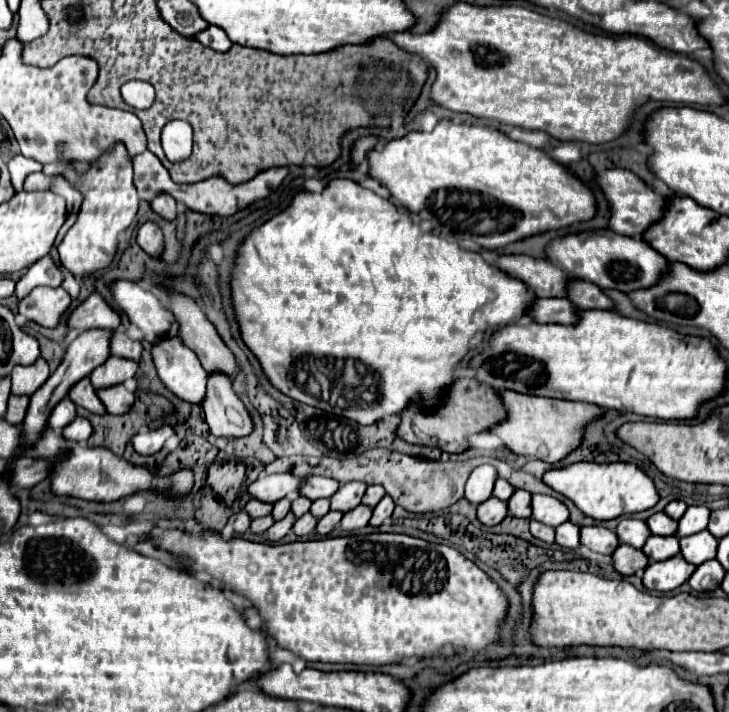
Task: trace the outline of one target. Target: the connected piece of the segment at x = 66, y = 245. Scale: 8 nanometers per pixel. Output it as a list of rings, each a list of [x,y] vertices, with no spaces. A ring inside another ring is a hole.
[[[117,144],[113,152],[101,156],[101,160],[93,162],[91,168],[77,176],[73,170],[65,172],[65,178],[81,190],[85,196],[81,212],[77,216],[77,222],[69,228],[65,234],[63,242],[57,246],[59,250],[59,260],[63,268],[67,268],[73,276],[91,276],[97,270],[107,268],[115,254],[117,254],[117,244],[119,244],[119,234],[135,220],[137,206],[139,206],[139,196],[133,186],[133,166],[131,160],[125,152],[123,144]]]

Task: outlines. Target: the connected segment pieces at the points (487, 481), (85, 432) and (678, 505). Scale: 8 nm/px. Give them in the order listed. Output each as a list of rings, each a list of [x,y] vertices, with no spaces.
[[[483,464],[483,466],[477,466],[469,480],[467,480],[467,486],[465,486],[465,498],[473,504],[481,504],[485,502],[487,498],[491,498],[493,494],[493,484],[497,480],[497,470],[491,466],[491,464]]]
[[[75,418],[71,424],[67,424],[63,428],[63,436],[67,440],[77,440],[77,442],[87,442],[87,438],[91,436],[91,424],[85,418]]]
[[[673,500],[673,502],[669,502],[669,504],[665,506],[665,512],[667,512],[673,520],[679,520],[679,518],[685,514],[685,510],[687,510],[687,504],[685,504],[685,502],[679,502],[679,500]]]

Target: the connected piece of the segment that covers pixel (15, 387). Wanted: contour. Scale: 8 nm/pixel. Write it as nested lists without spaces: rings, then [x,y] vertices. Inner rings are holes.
[[[37,358],[31,366],[15,366],[11,372],[11,394],[31,396],[49,378],[49,366],[43,358]]]

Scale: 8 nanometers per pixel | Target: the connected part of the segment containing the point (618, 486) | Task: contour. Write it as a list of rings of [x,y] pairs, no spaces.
[[[577,462],[565,468],[553,468],[543,476],[543,482],[553,490],[561,492],[569,500],[577,504],[577,508],[595,518],[595,520],[611,520],[623,514],[635,514],[653,508],[659,502],[657,488],[653,480],[637,466],[637,464],[591,464]]]

